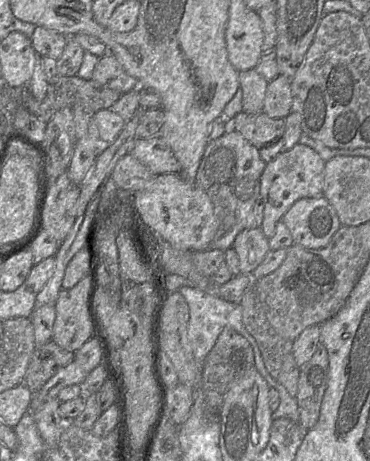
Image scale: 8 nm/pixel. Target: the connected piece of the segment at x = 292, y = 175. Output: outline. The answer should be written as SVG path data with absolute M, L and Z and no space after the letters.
M301 143L278 154L266 164L260 178L260 197L264 202L261 230L267 238L275 233L276 224L299 199L323 196L325 161L320 155Z

